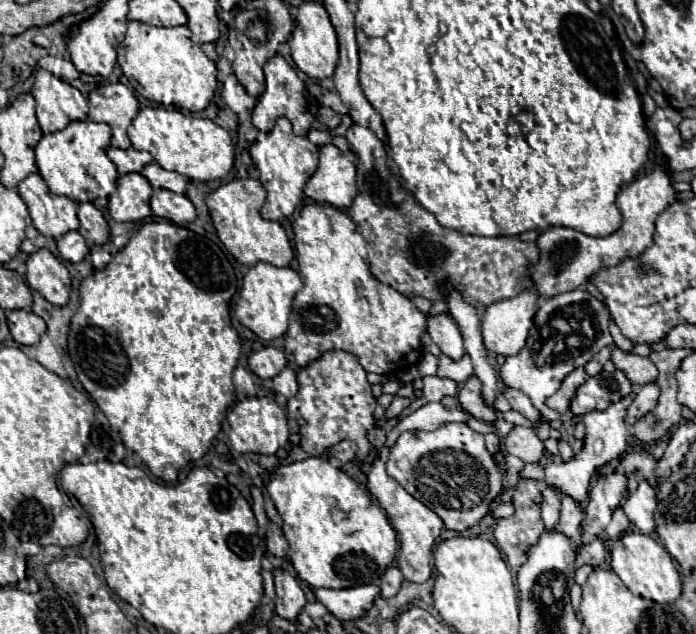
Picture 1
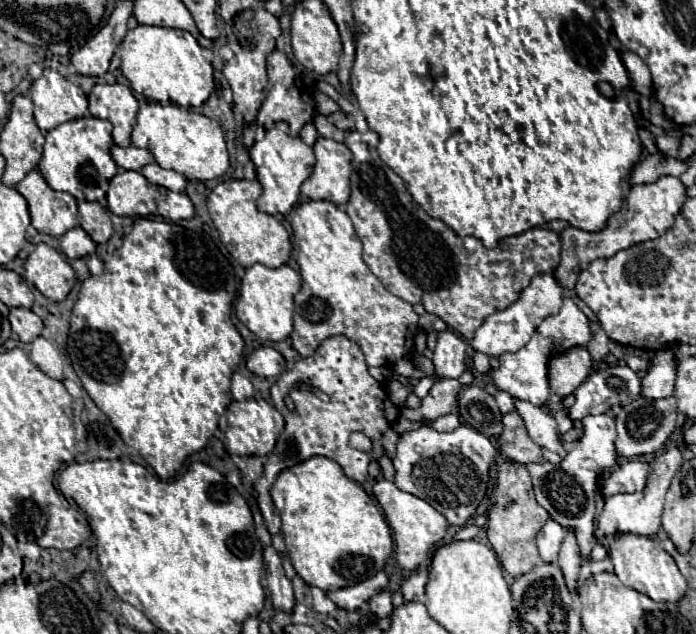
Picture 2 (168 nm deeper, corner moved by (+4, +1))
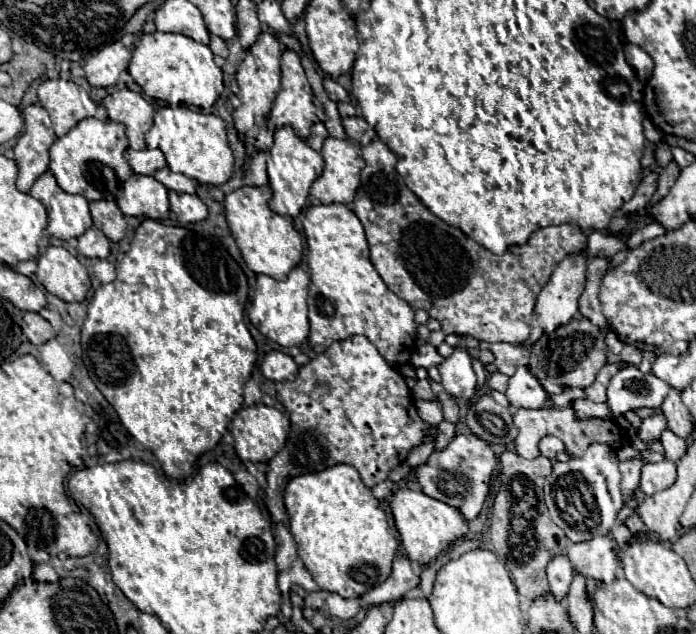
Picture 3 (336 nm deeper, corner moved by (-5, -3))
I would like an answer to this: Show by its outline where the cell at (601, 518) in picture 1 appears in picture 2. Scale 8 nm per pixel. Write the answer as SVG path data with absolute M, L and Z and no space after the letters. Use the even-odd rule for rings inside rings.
M630 460L630 462L620 464L620 468L610 470L610 474L602 478L602 486L600 486L602 494L606 498L610 498L620 492L642 490L646 484L646 468L648 468L648 464L640 462L640 460Z

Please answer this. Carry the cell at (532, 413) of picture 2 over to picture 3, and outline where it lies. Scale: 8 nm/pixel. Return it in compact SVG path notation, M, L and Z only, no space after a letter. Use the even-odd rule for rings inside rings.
M549 436L549 438L543 438L543 440L539 442L539 452L541 452L545 458L549 458L549 460L555 460L555 456L557 456L559 452L563 452L563 450L565 450L565 446L563 446L563 442L561 442L559 438Z

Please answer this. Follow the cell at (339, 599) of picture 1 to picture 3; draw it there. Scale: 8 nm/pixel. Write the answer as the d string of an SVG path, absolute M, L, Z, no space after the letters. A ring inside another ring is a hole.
M397 556L393 560L391 576L381 586L375 586L371 592L363 594L359 600L361 600L361 606L373 606L373 604L383 604L383 602L397 602L407 592L415 590L417 586L419 586L419 576L413 572L409 558Z

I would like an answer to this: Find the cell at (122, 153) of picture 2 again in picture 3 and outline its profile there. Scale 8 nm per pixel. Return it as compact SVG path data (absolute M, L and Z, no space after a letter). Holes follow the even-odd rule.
M127 148L125 152L125 160L129 162L129 166L133 168L135 174L145 174L145 176L153 176L159 168L165 168L165 156L161 150L131 150Z

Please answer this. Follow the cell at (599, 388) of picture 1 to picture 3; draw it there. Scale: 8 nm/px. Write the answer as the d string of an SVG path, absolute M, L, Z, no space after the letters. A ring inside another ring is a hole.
M627 366L617 372L607 388L607 404L615 418L627 410L637 410L643 406L659 408L671 386L659 380L655 374L643 374L635 366Z

